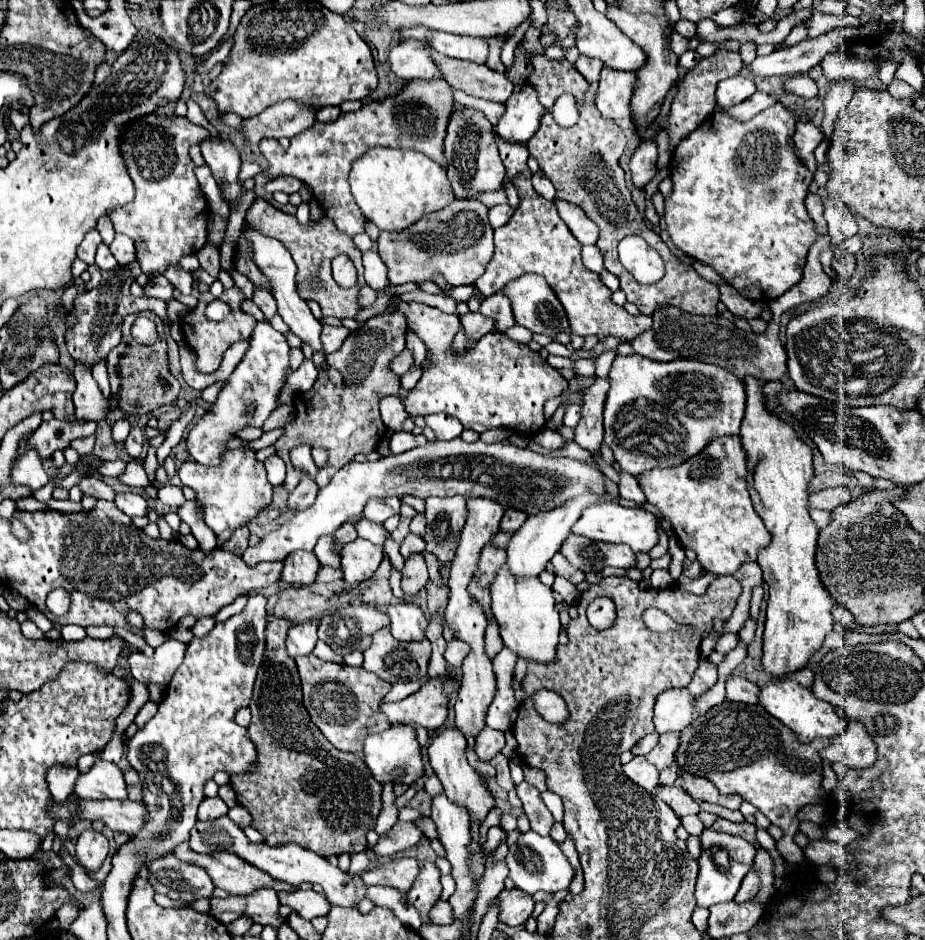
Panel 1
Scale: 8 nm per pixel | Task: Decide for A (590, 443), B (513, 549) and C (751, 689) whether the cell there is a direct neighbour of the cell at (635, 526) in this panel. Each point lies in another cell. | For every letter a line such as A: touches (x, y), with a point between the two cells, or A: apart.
A: apart
B: touches (587, 506)
C: apart

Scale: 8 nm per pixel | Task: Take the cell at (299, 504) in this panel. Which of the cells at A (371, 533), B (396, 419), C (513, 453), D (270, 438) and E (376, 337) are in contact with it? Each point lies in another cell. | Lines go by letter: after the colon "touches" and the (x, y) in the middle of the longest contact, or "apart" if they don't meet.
A: apart
B: apart
C: touches (310, 505)
D: apart
E: touches (297, 484)

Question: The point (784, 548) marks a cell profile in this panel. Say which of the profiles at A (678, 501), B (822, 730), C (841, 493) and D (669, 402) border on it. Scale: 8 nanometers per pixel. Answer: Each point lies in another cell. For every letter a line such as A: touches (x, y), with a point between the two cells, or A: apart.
A: touches (752, 501)
B: touches (779, 678)
C: touches (807, 501)
D: touches (745, 406)

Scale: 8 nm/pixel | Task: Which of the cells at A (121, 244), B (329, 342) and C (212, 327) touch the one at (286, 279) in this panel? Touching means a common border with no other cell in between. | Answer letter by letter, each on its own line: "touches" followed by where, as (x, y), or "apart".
A: apart
B: touches (320, 339)
C: apart

